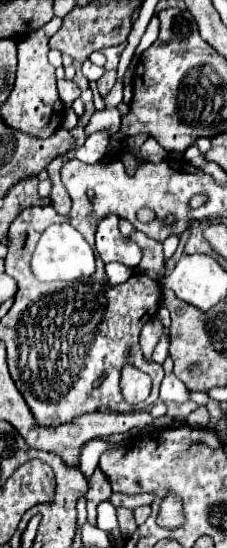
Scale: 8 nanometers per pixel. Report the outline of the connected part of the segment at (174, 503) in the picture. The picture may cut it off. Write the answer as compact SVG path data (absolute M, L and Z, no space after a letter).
M168 493L166 497L162 497L160 511L158 511L158 525L166 529L178 529L184 525L184 511L178 495Z

